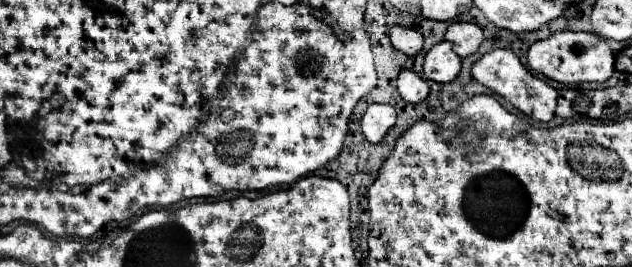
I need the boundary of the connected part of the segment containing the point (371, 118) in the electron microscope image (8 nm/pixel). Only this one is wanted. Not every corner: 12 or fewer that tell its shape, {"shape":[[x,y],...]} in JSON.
{"shape":[[369,105],[361,119],[367,141],[379,143],[395,125],[391,105]]}

